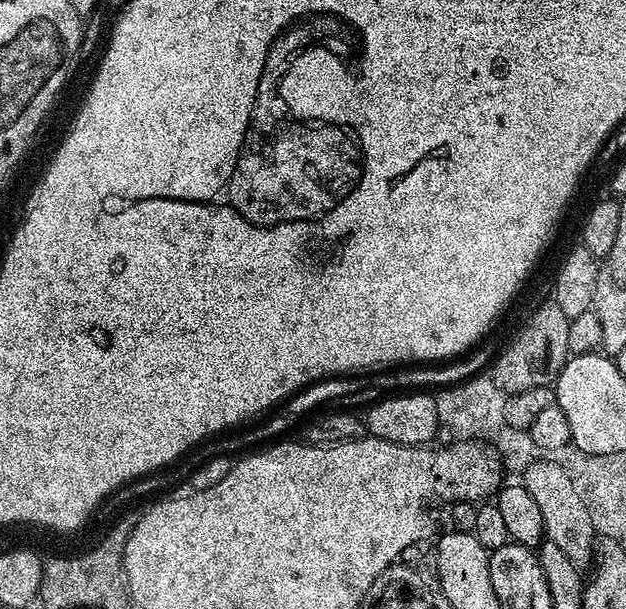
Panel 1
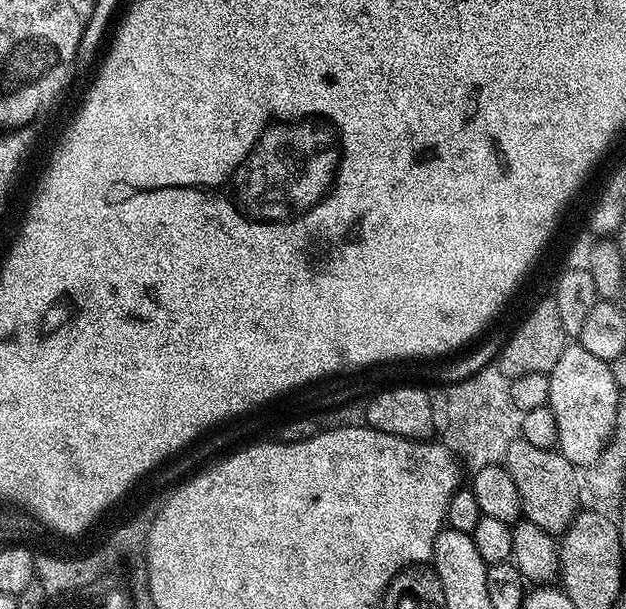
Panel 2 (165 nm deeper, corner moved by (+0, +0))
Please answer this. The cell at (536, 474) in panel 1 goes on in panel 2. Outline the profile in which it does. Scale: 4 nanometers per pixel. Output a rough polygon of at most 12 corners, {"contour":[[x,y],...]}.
{"contour":[[518,439],[502,465],[523,519],[563,534],[580,508],[578,472]]}

